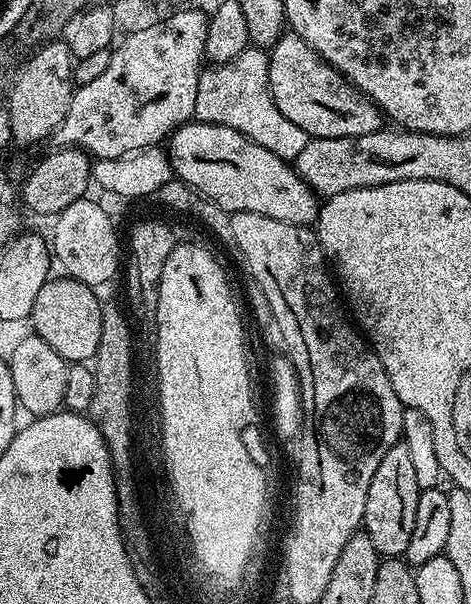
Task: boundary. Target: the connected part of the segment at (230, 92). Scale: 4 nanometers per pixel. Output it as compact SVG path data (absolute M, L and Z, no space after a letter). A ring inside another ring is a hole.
M250 45L226 63L209 65L199 77L199 89L195 93L195 116L202 123L214 123L235 129L251 141L271 149L280 159L296 161L303 153L303 145L311 138L299 125L287 121L275 105L269 92L269 61L266 52L260 47Z

